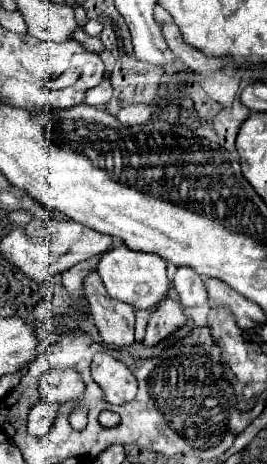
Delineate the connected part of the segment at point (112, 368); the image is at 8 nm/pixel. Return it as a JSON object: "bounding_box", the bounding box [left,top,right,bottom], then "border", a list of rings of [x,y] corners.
{"bounding_box":[91,353,137,405],"border":[[[97,353],[93,357],[91,377],[103,389],[105,399],[113,405],[123,405],[131,401],[137,393],[135,375],[129,371],[125,363],[107,353]]]}

